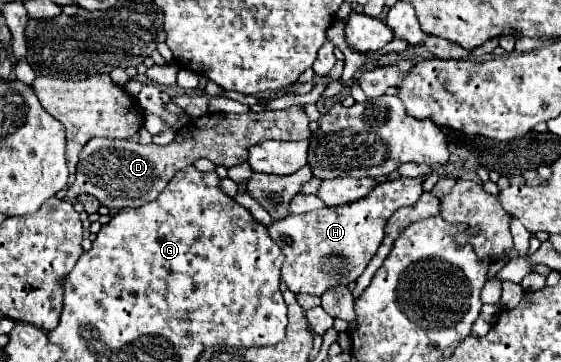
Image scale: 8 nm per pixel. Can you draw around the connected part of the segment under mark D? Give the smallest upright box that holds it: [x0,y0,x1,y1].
[66,106,310,210]

